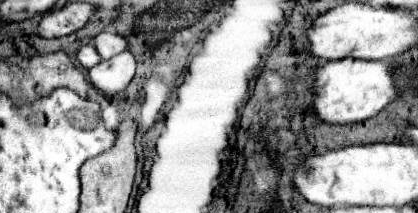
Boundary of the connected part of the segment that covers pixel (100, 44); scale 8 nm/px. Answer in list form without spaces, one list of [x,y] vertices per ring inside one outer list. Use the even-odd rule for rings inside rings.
[[[100,32],[100,34],[96,34],[96,36],[90,40],[90,44],[98,50],[98,54],[100,54],[102,60],[108,60],[108,58],[112,58],[114,54],[126,50],[124,38],[120,38],[118,34],[112,34],[112,32]]]

